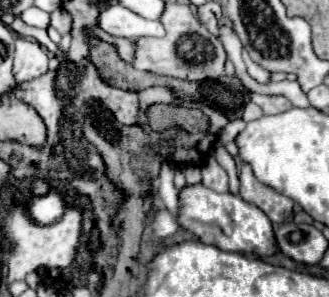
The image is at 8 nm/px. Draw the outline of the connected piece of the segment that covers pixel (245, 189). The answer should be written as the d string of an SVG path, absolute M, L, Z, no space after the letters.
M243 164L241 172L239 172L239 180L241 180L239 196L249 204L257 204L271 218L271 222L281 224L291 216L293 200L273 192L273 188L265 186L265 184L261 184L253 176L253 170L247 164Z

